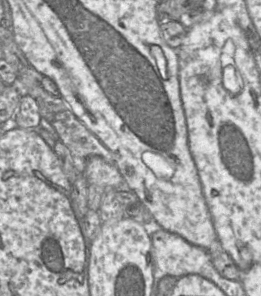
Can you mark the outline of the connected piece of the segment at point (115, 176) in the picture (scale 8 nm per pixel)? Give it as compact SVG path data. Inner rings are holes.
M92 156L87 160L83 175L88 184L95 184L105 189L130 191L118 167L99 156Z

